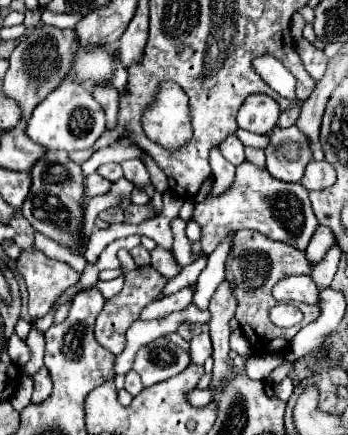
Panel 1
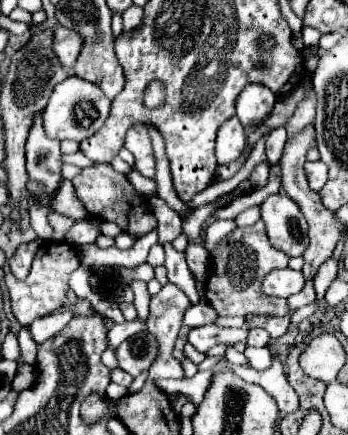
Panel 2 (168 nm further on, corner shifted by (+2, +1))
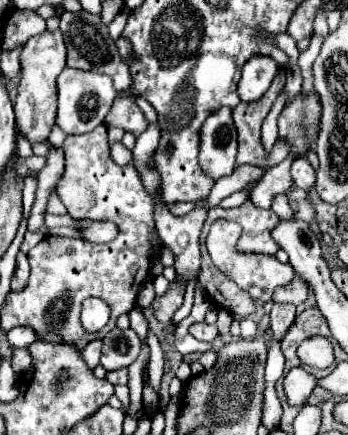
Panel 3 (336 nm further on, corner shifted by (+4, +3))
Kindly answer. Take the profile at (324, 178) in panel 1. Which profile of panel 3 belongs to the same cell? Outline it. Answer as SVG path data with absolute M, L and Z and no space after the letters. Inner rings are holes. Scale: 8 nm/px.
M297 158L291 164L291 178L295 182L295 186L309 190L315 186L315 170L311 168L311 164L307 162L307 158Z

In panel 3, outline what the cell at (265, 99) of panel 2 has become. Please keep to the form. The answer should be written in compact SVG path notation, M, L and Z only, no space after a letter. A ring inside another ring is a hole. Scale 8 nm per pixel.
M253 56L251 60L247 60L247 64L243 66L243 72L241 72L239 88L237 88L239 98L243 102L257 100L261 94L267 92L273 76L277 72L279 72L279 66L269 56Z

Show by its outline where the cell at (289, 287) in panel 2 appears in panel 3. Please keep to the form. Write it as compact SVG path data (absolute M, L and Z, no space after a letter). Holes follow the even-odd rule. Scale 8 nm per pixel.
M217 220L213 222L209 236L207 236L207 250L211 254L213 264L227 276L231 278L241 290L245 290L253 300L269 302L273 296L273 290L277 286L285 286L293 280L295 272L289 264L281 264L275 256L265 256L265 254L243 254L237 250L237 240L241 236L241 226L237 222L225 222Z

